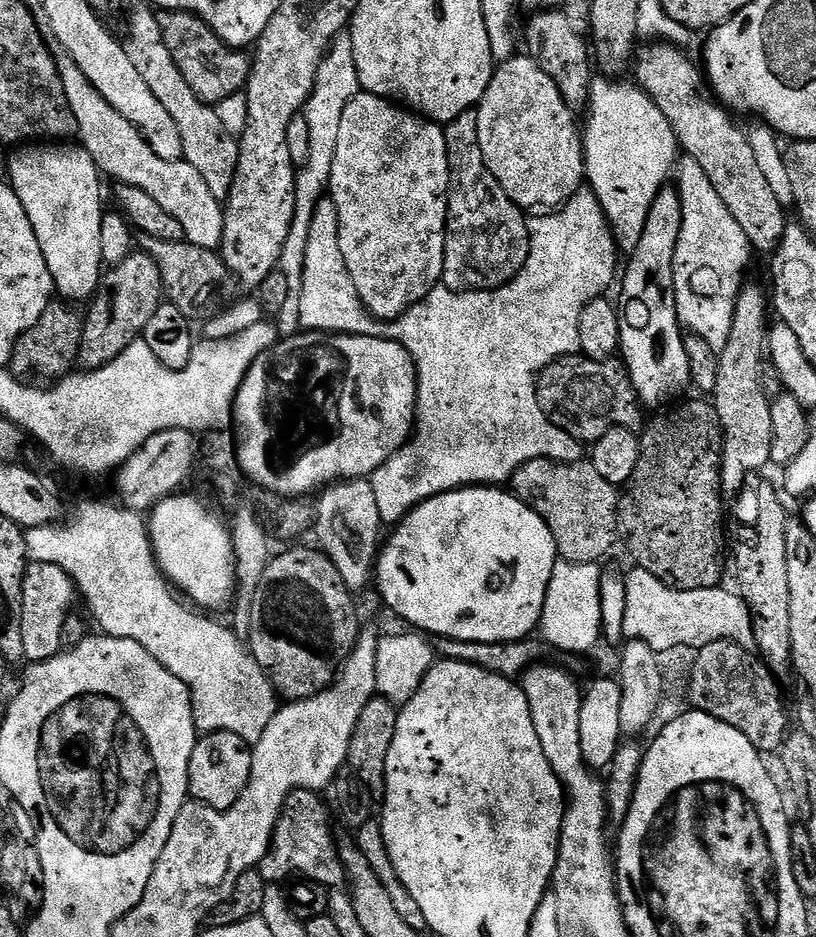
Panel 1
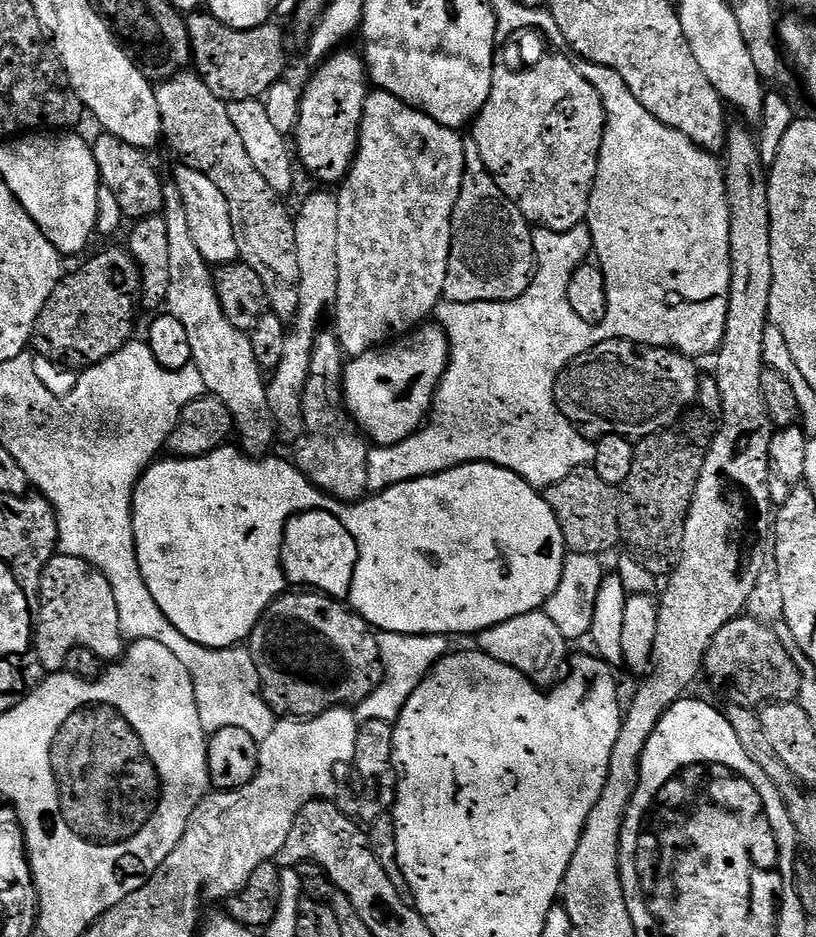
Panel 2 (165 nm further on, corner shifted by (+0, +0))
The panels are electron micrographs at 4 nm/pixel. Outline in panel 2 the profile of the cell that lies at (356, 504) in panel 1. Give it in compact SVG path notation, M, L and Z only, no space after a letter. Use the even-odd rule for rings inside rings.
M321 330L317 332L315 340L312 341L312 357L308 367L308 377L299 393L299 396L301 395L300 416L304 419L304 433L296 440L294 464L298 471L321 492L329 492L331 496L337 496L341 502L356 502L369 491L368 453L370 440L360 425L352 419L352 413L348 411L344 403L345 363L344 347L340 345L340 339L336 336L335 331Z

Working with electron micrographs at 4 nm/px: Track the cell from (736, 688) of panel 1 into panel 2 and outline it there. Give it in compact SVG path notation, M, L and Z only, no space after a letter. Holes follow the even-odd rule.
M747 614L726 622L726 626L714 634L710 646L704 651L703 671L709 672L716 680L725 680L741 696L737 696L741 701L752 706L792 702L799 694L799 670L790 654L769 625Z

